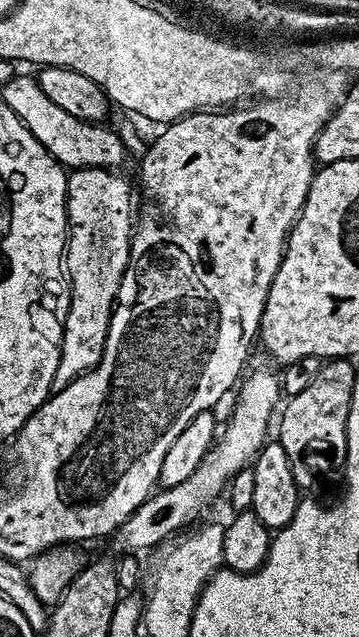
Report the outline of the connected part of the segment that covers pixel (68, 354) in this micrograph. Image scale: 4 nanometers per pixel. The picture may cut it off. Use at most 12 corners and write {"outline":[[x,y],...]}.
{"outline":[[121,174],[68,175],[52,393],[95,367],[132,259]]}

